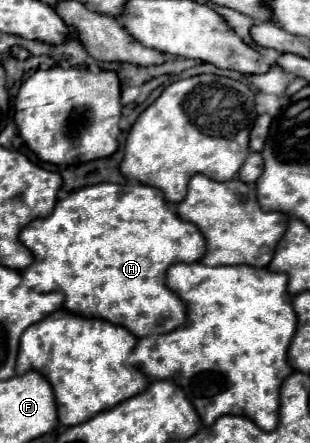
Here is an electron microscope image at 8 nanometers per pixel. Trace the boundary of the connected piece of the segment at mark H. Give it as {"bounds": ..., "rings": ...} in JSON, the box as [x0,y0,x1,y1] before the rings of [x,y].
{"bounds":[20,183,206,337],"rings":[[[98,183],[76,189],[66,199],[56,203],[50,217],[36,219],[26,225],[20,233],[20,241],[34,255],[32,265],[20,273],[22,281],[30,289],[38,293],[62,291],[66,295],[64,309],[70,313],[104,319],[128,329],[136,337],[168,333],[186,321],[184,303],[166,287],[166,269],[174,263],[196,263],[206,251],[206,241],[198,227],[182,221],[174,211],[170,211],[160,189],[140,183]]]}

